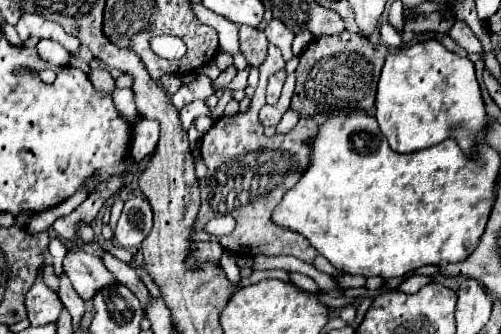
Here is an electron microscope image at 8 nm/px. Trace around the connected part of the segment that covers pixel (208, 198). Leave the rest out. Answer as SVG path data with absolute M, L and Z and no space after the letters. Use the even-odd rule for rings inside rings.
M276 45L268 47L266 61L258 67L260 71L260 85L256 87L248 111L240 111L232 117L220 117L212 129L202 137L202 157L208 167L208 175L200 179L202 191L202 205L198 213L198 221L194 225L194 239L196 241L218 241L222 247L228 247L236 255L252 257L256 253L264 255L294 255L306 263L312 263L318 257L318 251L310 247L304 235L288 231L286 227L278 227L272 221L272 211L282 201L282 195L290 187L302 179L306 167L310 165L310 139L318 133L318 125L310 117L300 117L298 125L284 135L264 135L264 127L258 121L258 113L266 104L266 83L268 77L284 69L284 59ZM220 215L232 215L236 219L236 229L230 235L214 237L204 231L204 225Z

